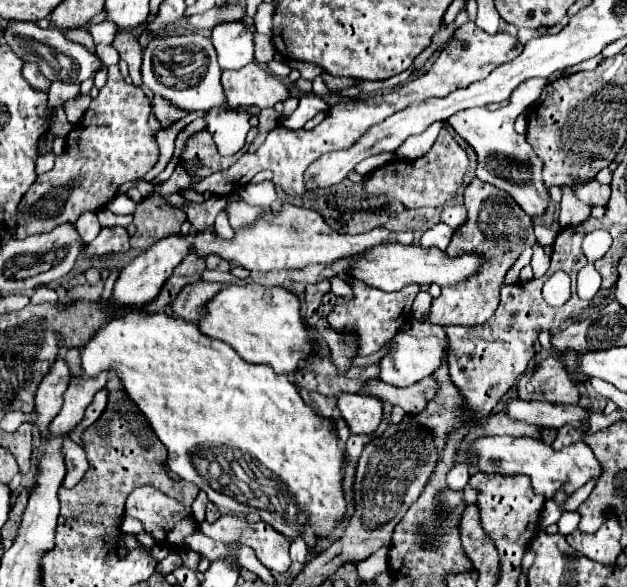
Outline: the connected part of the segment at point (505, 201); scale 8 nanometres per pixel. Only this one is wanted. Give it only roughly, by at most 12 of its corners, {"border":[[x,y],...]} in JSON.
{"border":[[474,178],[468,218],[446,252],[484,264],[442,286],[428,322],[474,326],[498,306],[506,272],[536,242],[532,218]]}

